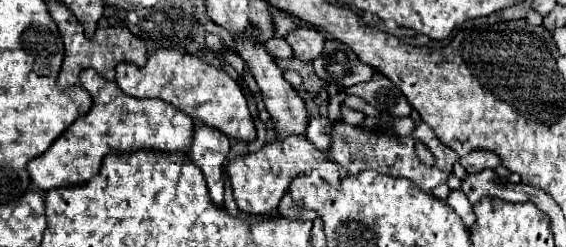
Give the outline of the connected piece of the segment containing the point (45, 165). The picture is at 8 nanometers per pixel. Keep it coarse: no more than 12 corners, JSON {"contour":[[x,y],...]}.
{"contour":[[92,68],[94,100],[38,158],[44,192],[94,178],[114,152],[186,152],[194,122]]}

